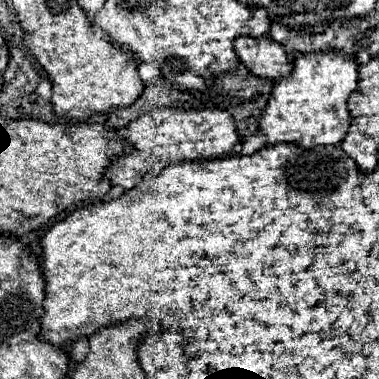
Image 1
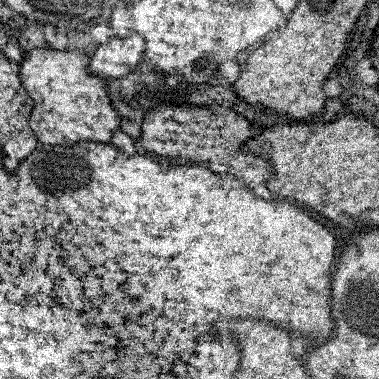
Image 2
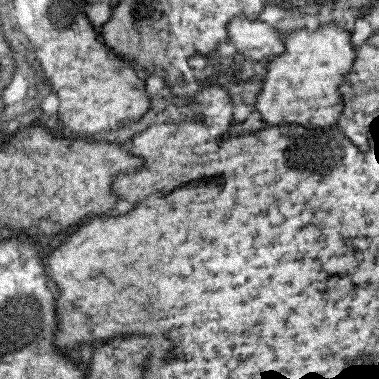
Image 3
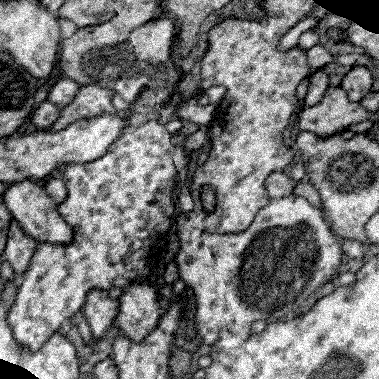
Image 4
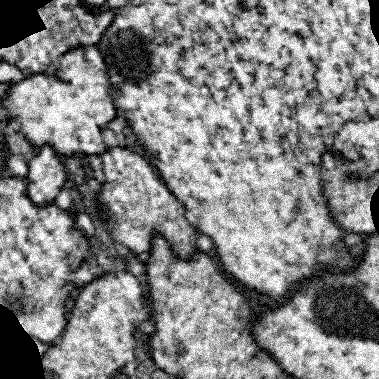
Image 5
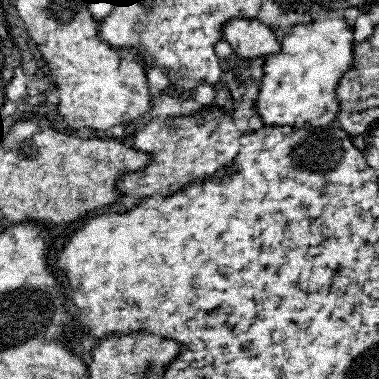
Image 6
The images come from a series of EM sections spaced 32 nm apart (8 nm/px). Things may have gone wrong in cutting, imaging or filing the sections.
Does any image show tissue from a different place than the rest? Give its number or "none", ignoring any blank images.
4

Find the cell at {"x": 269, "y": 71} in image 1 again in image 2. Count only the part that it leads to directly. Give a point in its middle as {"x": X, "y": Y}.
{"x": 111, "y": 61}

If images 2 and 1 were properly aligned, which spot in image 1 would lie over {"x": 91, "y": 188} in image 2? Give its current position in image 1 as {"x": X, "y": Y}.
{"x": 287, "y": 188}

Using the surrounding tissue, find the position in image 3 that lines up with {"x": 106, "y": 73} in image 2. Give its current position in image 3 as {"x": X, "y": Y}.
{"x": 268, "y": 56}

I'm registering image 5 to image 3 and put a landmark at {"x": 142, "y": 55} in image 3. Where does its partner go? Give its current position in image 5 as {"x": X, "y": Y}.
{"x": 62, "y": 295}

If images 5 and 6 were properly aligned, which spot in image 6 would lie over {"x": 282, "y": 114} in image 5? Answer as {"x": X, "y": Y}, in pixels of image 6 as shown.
{"x": 227, "y": 315}

